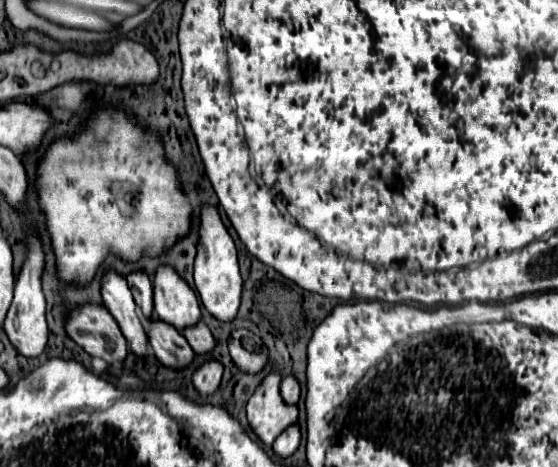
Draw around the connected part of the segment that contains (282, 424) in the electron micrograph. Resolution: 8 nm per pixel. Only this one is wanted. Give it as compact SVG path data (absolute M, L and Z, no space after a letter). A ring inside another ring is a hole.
M272 369L256 387L246 405L248 421L254 433L266 445L272 445L274 439L282 433L282 429L286 429L298 419L298 407L288 405L280 395L280 381L280 371Z

